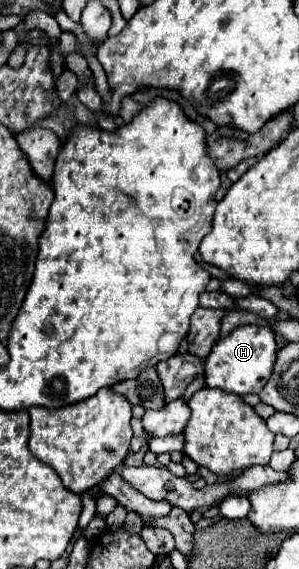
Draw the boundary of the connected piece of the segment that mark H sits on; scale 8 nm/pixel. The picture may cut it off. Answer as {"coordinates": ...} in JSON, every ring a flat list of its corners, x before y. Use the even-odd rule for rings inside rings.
{"coordinates":[[258,324,238,326,234,332,230,332,230,336,218,340,212,352,208,354,206,366,204,366,206,386,222,388,238,396,248,394,248,392,258,394,272,374,276,352,278,352,278,344,276,344,276,334,272,332,272,328,258,326]]}

